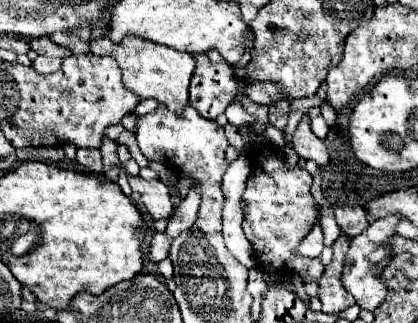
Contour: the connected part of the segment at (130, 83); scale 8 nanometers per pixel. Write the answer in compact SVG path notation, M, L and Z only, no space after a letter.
M107 30L101 38L91 38L89 46L95 56L111 56L119 62L123 70L125 88L133 90L139 98L155 98L163 102L171 112L181 114L181 110L189 104L189 82L195 70L195 62L189 52L173 50L169 46L159 46L157 42L147 42L143 38L127 36L121 42L111 42L107 38Z

